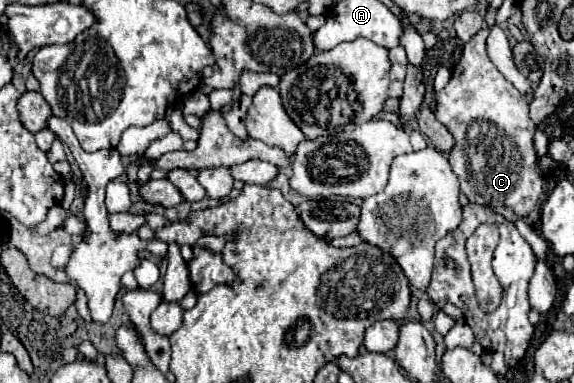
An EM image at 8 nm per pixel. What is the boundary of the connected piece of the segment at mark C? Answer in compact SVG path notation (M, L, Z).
M481 29L465 43L451 81L435 93L435 117L455 137L455 147L447 153L461 193L471 203L485 207L509 207L517 217L529 215L541 195L543 179L535 171L537 153L533 147L535 123L529 117L527 97L521 95L493 65L487 55L489 29Z

